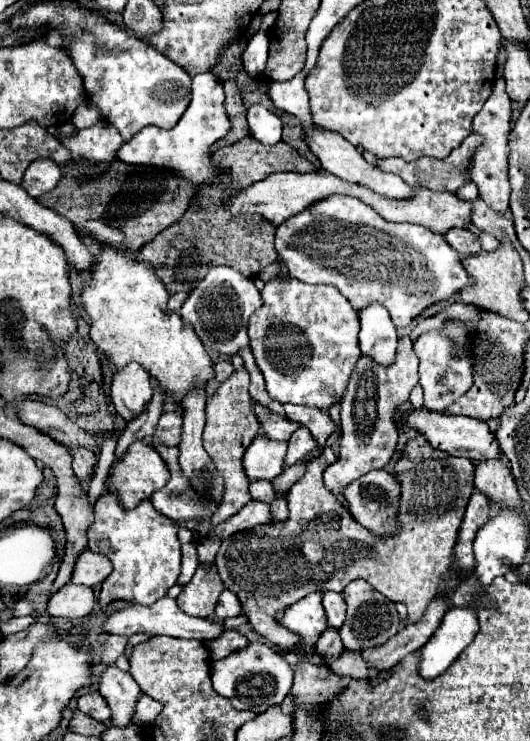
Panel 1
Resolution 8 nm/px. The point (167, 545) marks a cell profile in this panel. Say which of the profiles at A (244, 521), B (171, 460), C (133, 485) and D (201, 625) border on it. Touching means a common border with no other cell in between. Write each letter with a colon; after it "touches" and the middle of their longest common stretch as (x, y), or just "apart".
A: apart
B: touches (161, 513)
C: touches (122, 505)
D: touches (148, 605)

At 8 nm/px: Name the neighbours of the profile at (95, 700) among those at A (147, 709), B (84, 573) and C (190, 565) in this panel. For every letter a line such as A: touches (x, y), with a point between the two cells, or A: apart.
A: apart
B: apart
C: apart

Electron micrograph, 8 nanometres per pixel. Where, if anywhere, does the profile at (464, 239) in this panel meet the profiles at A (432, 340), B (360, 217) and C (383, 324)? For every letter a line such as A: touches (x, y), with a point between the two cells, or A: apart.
A: apart
B: touches (451, 246)
C: apart

